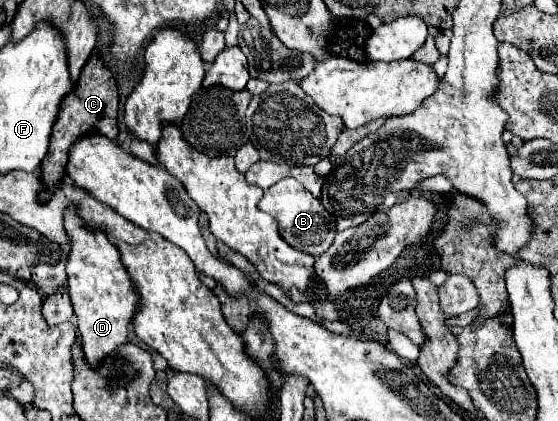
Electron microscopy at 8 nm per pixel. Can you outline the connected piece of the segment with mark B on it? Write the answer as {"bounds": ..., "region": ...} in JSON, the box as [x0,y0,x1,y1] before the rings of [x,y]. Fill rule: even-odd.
{"bounds":[259,178,337,258],"region":[[[283,178],[277,184],[273,184],[269,190],[265,190],[265,196],[261,198],[259,208],[277,220],[279,234],[289,246],[293,246],[301,252],[307,252],[313,258],[321,256],[333,244],[333,238],[337,234],[335,218],[323,208],[319,198],[315,198],[311,192],[307,192],[297,180]]]}

